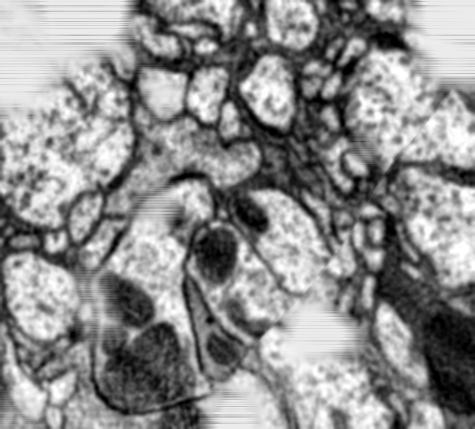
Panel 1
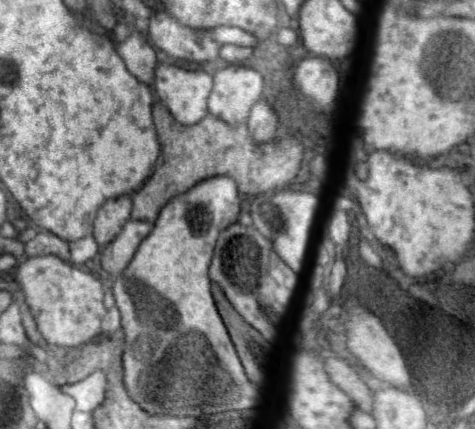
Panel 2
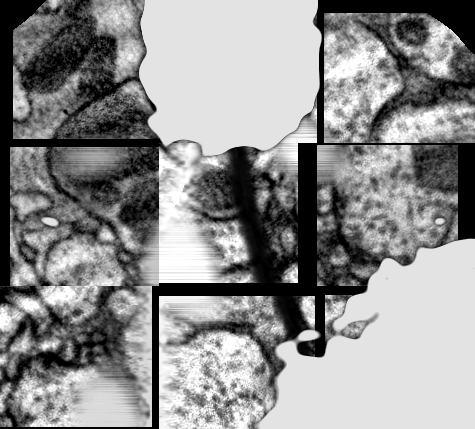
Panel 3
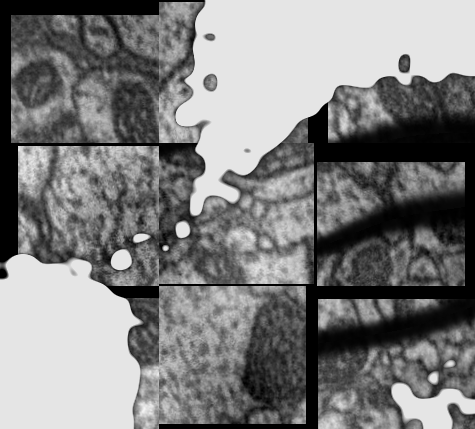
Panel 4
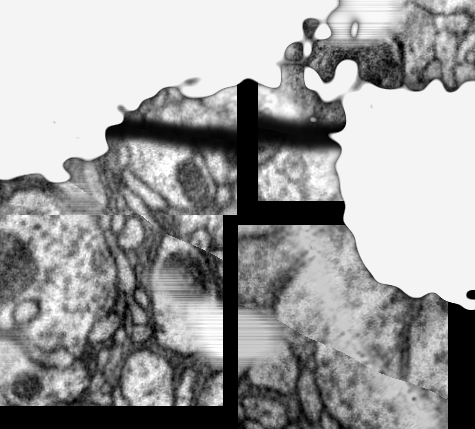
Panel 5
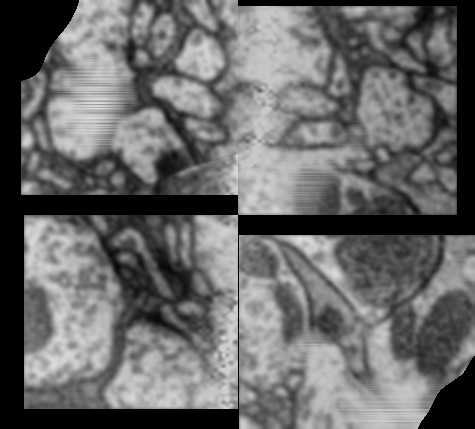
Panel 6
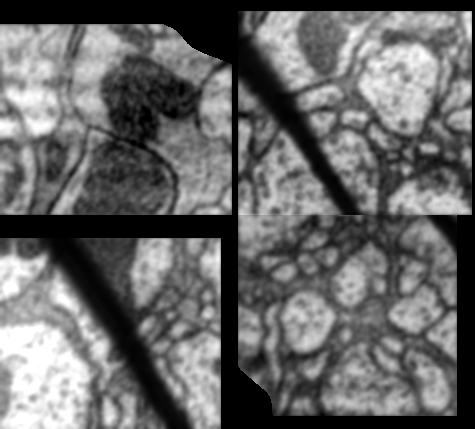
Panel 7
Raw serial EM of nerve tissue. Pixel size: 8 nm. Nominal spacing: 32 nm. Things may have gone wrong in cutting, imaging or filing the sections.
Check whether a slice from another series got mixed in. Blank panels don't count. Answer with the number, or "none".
4

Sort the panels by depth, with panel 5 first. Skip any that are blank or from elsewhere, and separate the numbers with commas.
5, 6, 3, 1, 7, 2

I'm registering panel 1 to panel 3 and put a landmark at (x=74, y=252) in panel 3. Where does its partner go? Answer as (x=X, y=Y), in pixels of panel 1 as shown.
(x=54, y=322)

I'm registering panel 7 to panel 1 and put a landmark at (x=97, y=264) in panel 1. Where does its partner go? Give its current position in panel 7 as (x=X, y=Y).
(x=327, y=83)

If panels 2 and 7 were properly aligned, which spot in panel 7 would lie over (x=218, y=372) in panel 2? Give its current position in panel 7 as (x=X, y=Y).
(x=96, y=174)

